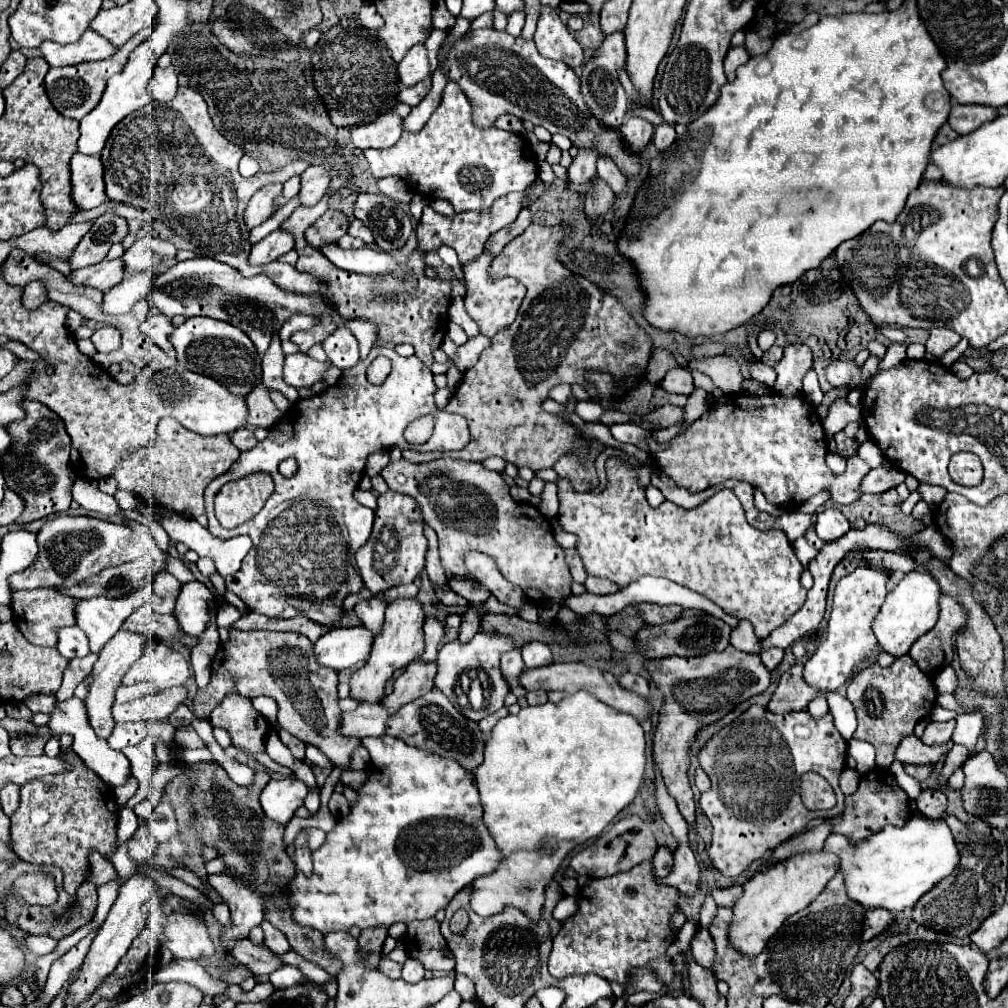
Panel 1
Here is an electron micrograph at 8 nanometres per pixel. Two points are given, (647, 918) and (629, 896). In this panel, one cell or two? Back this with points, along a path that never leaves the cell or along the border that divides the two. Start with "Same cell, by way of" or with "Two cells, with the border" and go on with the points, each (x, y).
Same cell, by way of (636, 906)

